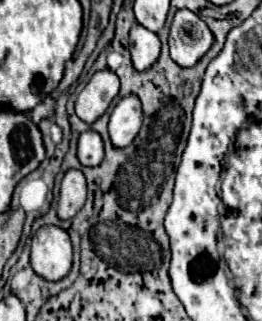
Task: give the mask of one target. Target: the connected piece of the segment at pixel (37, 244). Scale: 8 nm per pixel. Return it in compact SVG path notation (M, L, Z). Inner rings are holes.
M40 227L30 243L30 265L46 281L60 281L72 269L70 237L60 227Z

